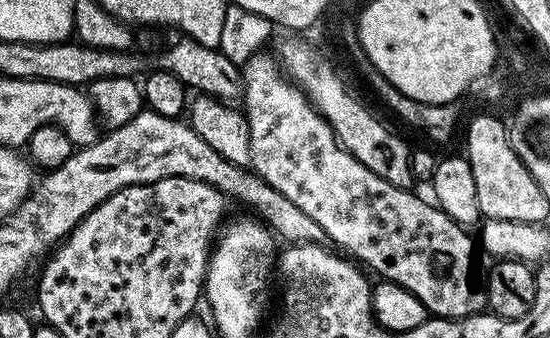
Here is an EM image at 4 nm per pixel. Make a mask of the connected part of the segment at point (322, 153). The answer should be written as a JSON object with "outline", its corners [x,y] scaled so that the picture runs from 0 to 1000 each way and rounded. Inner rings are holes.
{"outline":[[[471,151],[458,160],[447,186],[438,195],[444,302],[447,299],[444,331],[447,340],[447,361],[451,364],[451,388],[455,391],[455,479],[460,509],[467,512],[471,524],[478,524],[496,559],[509,565],[509,577],[516,577],[516,589],[538,601],[538,612],[545,612],[545,624],[553,624],[553,636],[564,639],[565,648],[575,648],[575,660],[582,660],[582,672],[593,689],[595,704],[598,704],[602,716],[607,710],[609,719],[616,725],[616,731],[613,728],[616,740],[631,737],[631,743],[638,749],[635,757],[642,763],[645,775],[656,778],[667,799],[682,796],[682,802],[689,808],[685,814],[689,822],[704,831],[716,831],[727,849],[749,861],[749,873],[756,873],[756,885],[764,885],[771,896],[771,908],[776,920],[787,929],[787,935],[831,944],[836,938],[856,938],[860,926],[878,923],[878,917],[885,911],[884,861],[873,820],[862,811],[862,737],[865,749],[864,704],[856,698],[856,692],[855,704],[853,695],[847,692],[853,686],[849,686],[842,669],[831,666],[805,618],[796,615],[795,604],[784,601],[780,592],[775,598],[771,586],[758,583],[753,565],[745,559],[727,559],[715,550],[713,541],[702,538],[691,518],[684,518],[673,506],[662,482],[651,479],[647,467],[624,435],[620,420],[615,417],[605,376],[576,331],[571,311],[562,299],[547,263],[544,263],[533,240],[516,225],[507,183],[500,178],[493,160],[491,169],[484,160],[484,151]]]}

